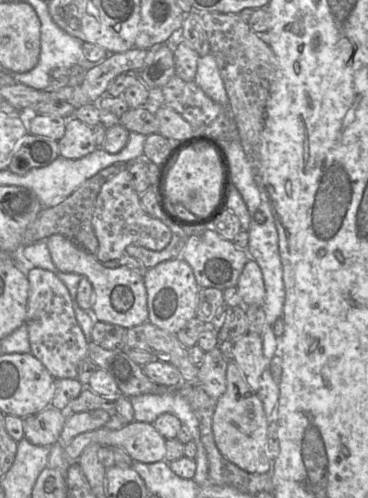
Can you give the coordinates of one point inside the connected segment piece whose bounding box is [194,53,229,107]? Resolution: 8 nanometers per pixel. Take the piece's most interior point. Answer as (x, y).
(208, 78)

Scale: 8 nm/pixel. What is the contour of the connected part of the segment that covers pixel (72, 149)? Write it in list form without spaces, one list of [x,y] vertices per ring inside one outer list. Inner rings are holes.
[[[75,117],[67,119],[65,133],[58,144],[60,156],[69,159],[82,158],[98,148],[93,128]]]

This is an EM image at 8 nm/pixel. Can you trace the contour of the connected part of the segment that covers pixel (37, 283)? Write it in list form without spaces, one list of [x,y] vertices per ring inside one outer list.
[[[23,265],[29,282],[26,325],[31,353],[56,379],[78,378],[88,358],[88,343],[85,339],[65,284],[51,271]]]

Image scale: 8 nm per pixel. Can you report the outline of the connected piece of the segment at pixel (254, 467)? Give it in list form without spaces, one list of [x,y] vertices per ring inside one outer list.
[[[235,361],[228,362],[226,370],[226,390],[224,394],[216,400],[215,411],[212,417],[212,432],[219,452],[228,461],[248,473],[270,473],[273,462],[270,461],[266,455],[268,423],[269,419],[264,412],[262,401],[248,386]]]

